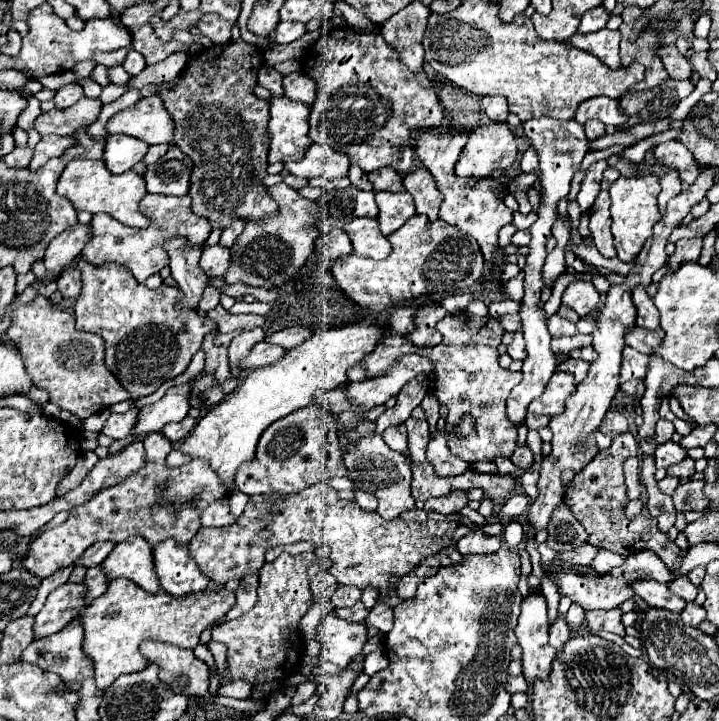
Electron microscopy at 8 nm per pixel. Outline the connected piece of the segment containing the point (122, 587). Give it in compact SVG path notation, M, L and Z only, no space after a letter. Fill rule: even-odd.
M117 578L109 582L105 594L89 604L79 614L79 622L85 630L83 652L93 660L95 684L103 692L109 688L121 674L141 672L149 662L137 652L143 640L159 640L173 644L177 648L195 648L201 632L215 620L223 618L235 606L235 594L221 588L213 592L201 592L197 596L173 598L159 592L157 596L137 588L131 580Z

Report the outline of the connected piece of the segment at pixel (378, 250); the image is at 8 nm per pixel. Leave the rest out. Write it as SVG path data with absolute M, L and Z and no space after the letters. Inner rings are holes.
M375 218L351 220L343 230L351 238L355 254L369 256L373 260L383 260L383 258L387 258L391 254L391 244L381 234L379 224L377 224Z

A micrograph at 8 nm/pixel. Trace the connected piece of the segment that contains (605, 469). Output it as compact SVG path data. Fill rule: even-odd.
M625 432L613 438L613 444L607 450L601 450L579 474L575 474L571 486L567 488L565 502L569 510L573 512L573 516L585 526L585 532L589 534L587 536L589 544L611 550L625 558L633 552L651 550L673 572L677 570L681 550L677 548L675 542L669 542L665 532L657 528L657 520L642 514L632 518L625 515L625 506L629 504L629 498L627 498L627 488L625 488L625 478L623 478L623 462L631 456L637 456L637 442L633 434Z

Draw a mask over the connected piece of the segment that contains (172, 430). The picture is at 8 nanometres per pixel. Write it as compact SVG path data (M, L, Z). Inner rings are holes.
M183 418L181 422L177 422L177 424L167 424L165 428L163 428L163 434L171 440L171 442L181 442L181 440L185 440L187 436L189 436L189 432L193 430L193 426L195 426L195 420L193 418Z

